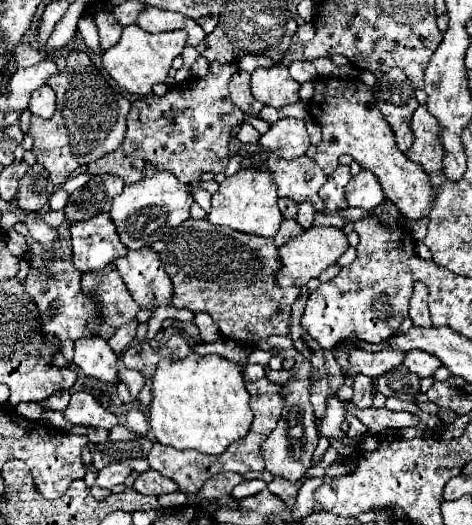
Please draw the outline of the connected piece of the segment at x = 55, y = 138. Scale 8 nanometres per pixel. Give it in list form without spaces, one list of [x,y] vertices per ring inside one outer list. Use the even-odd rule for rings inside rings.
[[[71,51],[67,57],[67,69],[53,75],[47,83],[57,93],[57,111],[51,119],[31,117],[29,137],[33,137],[31,151],[49,171],[55,189],[59,189],[77,167],[83,167],[121,145],[131,103],[99,75],[85,51]]]

